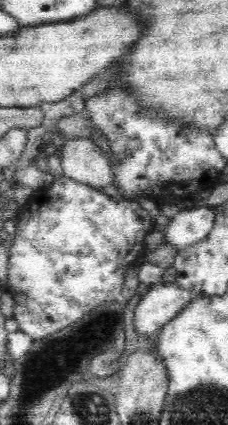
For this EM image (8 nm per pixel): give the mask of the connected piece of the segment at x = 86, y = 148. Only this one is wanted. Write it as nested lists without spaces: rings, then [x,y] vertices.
[[[68,137],[59,144],[63,173],[94,189],[114,184],[113,165],[90,137]]]

